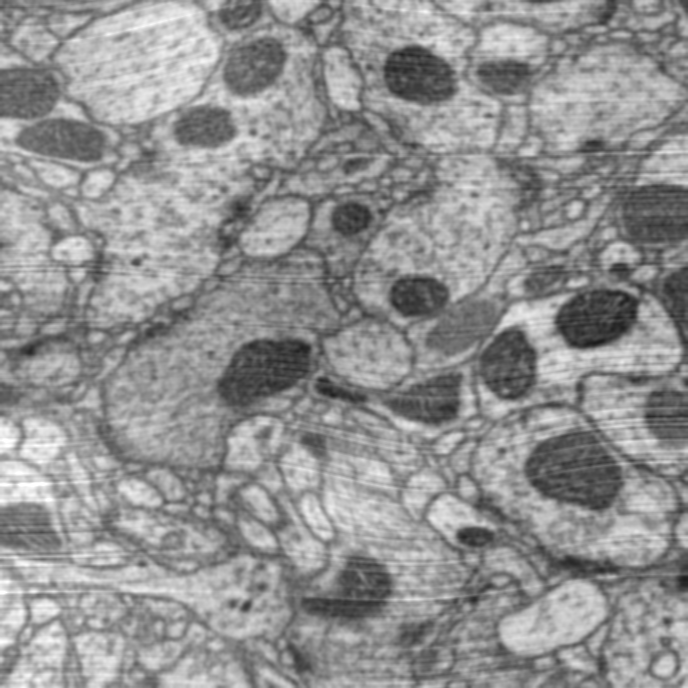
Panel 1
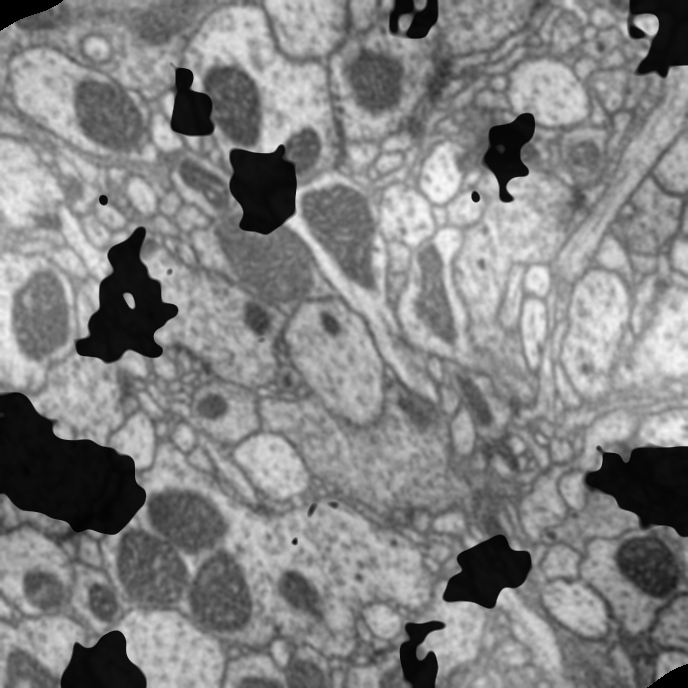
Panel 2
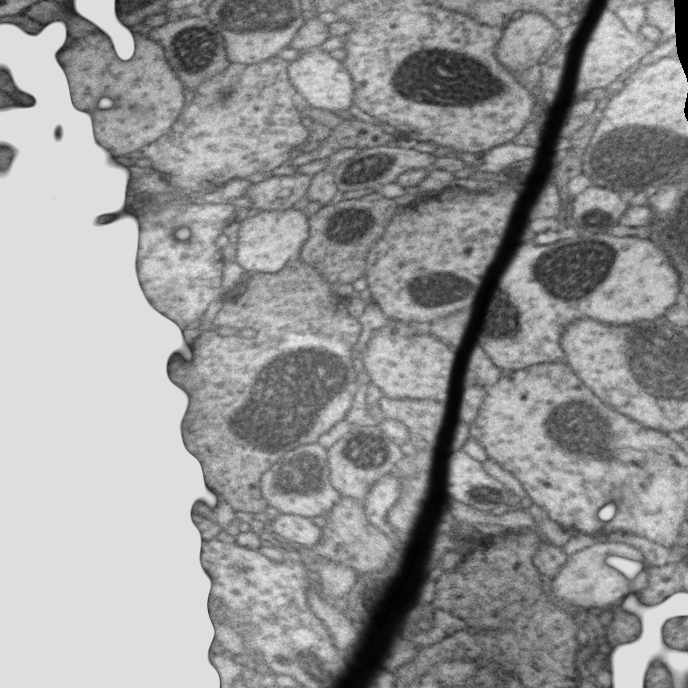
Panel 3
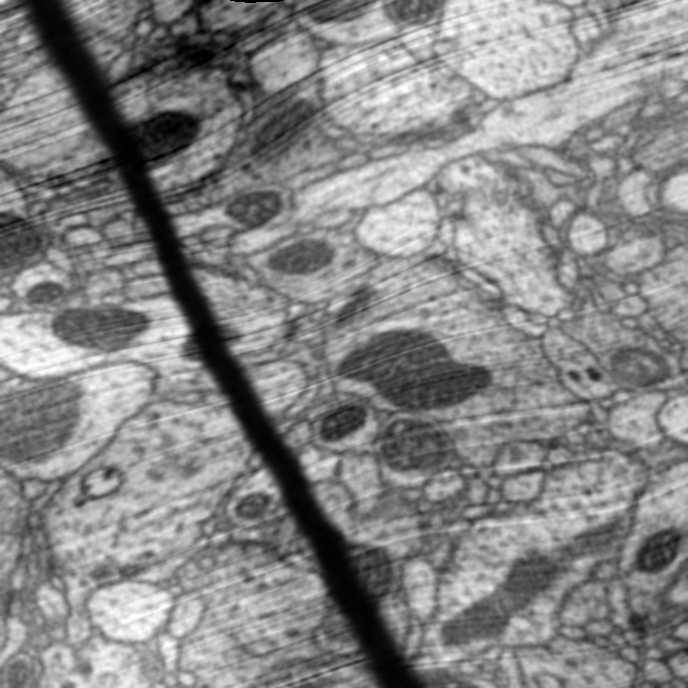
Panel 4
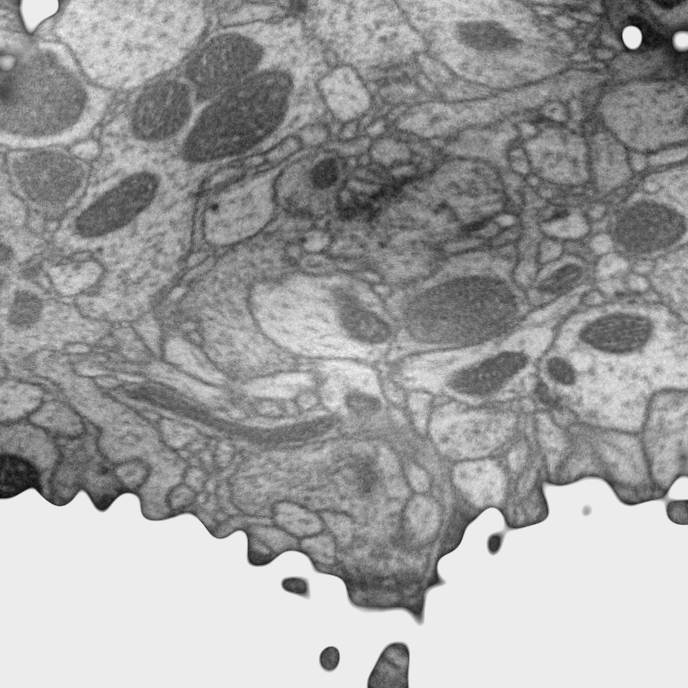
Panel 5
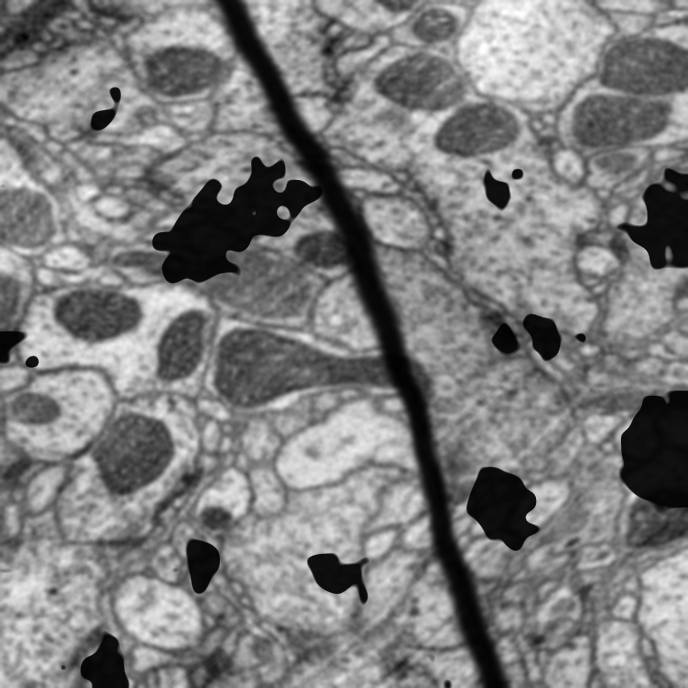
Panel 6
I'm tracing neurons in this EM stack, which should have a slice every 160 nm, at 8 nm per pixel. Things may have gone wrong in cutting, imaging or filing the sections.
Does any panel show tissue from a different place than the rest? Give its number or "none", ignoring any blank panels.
none

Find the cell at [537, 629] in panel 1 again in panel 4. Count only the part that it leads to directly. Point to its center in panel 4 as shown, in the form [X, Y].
[124, 610]

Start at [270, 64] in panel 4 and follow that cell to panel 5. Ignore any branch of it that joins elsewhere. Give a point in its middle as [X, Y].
[344, 93]

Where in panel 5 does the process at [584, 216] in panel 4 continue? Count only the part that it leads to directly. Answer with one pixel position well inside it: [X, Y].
[70, 279]

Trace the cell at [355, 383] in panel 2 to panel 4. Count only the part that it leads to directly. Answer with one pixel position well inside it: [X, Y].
[264, 392]

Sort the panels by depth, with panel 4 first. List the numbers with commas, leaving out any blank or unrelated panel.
4, 3, 1, 6, 2, 5

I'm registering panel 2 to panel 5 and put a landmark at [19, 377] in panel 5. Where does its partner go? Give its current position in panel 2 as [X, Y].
[531, 609]

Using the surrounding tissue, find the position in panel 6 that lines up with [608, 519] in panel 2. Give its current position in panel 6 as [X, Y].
[603, 509]

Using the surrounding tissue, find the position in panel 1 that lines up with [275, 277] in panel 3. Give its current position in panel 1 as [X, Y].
[272, 269]

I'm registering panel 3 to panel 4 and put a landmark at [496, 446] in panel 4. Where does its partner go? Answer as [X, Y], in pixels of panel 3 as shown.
[225, 488]

